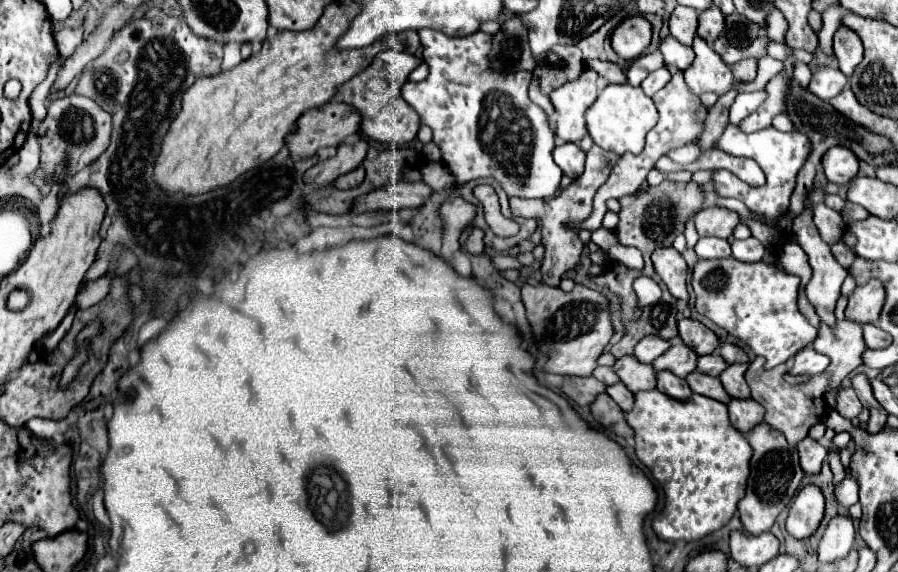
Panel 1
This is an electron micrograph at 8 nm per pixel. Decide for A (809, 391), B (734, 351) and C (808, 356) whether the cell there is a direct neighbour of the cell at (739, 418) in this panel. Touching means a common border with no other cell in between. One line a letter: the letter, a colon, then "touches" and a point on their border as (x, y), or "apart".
A: touches (761, 406)
B: apart
C: apart

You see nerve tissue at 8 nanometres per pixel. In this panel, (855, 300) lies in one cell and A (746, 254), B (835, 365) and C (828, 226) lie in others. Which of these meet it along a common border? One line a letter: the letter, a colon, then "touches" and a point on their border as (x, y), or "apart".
A: apart
B: touches (854, 321)
C: apart

